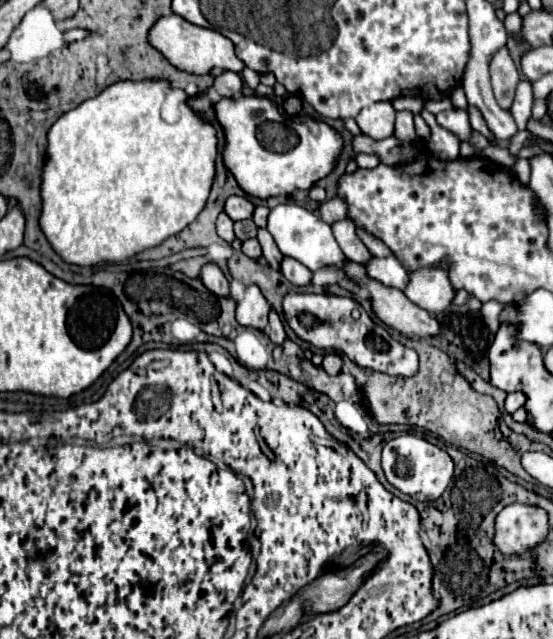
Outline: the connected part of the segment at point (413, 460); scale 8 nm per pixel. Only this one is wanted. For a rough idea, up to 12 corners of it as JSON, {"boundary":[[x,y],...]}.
{"boundary":[[411,434],[387,442],[389,484],[417,502],[453,480],[445,450]]}

